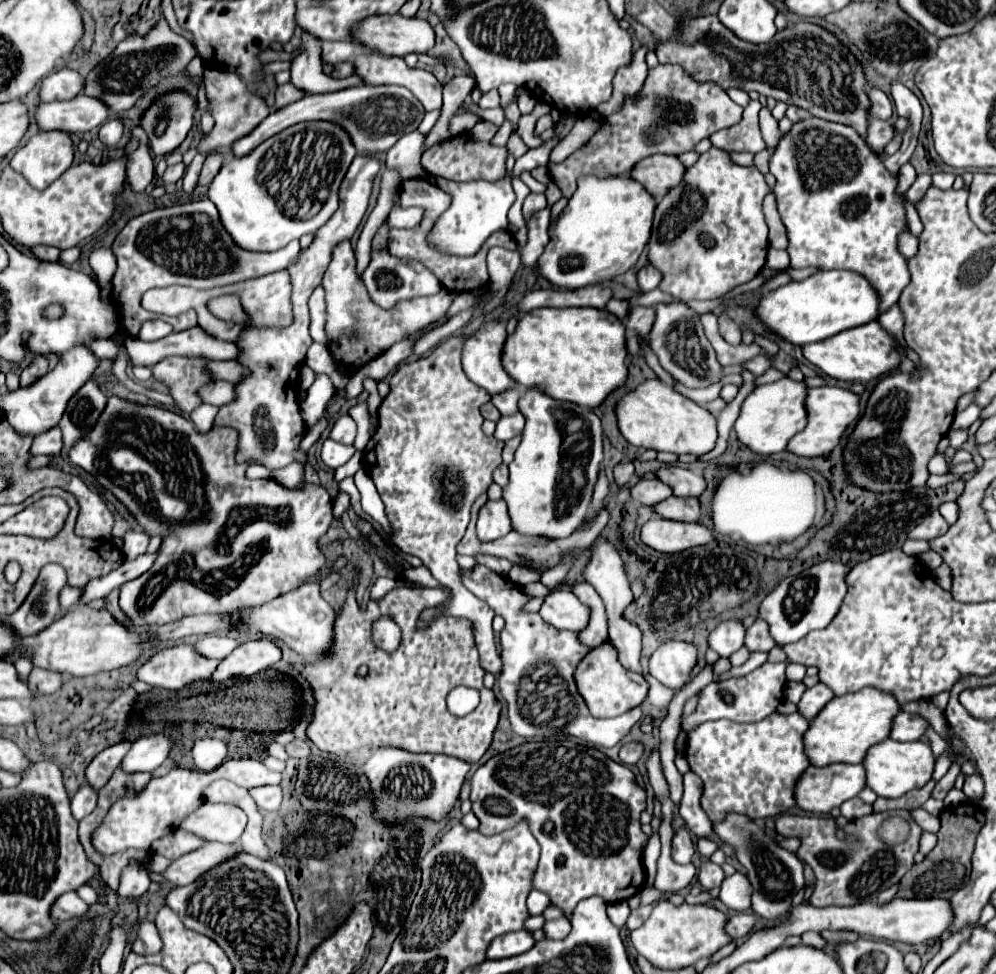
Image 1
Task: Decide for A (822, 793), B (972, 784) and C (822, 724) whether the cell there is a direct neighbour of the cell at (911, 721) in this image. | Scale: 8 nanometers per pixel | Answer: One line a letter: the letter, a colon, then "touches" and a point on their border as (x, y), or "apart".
A: apart
B: apart
C: touches (891, 723)

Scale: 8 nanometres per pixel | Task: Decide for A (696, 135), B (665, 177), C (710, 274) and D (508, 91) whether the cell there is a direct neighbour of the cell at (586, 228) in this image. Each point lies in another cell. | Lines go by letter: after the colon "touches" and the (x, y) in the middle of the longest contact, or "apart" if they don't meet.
A: touches (596, 177)
B: touches (643, 188)
C: touches (651, 223)
D: apart

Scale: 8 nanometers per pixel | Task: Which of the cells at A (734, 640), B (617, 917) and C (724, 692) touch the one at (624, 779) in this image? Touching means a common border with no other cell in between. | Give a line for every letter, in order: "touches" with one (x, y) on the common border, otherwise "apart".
A: apart
B: touches (617, 901)
C: apart

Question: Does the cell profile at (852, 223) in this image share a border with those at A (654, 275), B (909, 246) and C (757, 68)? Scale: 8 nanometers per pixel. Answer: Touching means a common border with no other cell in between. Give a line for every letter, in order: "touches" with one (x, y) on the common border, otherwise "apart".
A: apart
B: touches (897, 245)
C: touches (838, 122)

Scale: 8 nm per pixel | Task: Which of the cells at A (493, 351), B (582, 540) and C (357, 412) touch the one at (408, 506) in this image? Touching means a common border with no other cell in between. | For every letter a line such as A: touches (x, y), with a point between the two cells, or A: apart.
A: touches (467, 376)
B: touches (459, 542)
C: touches (367, 443)

